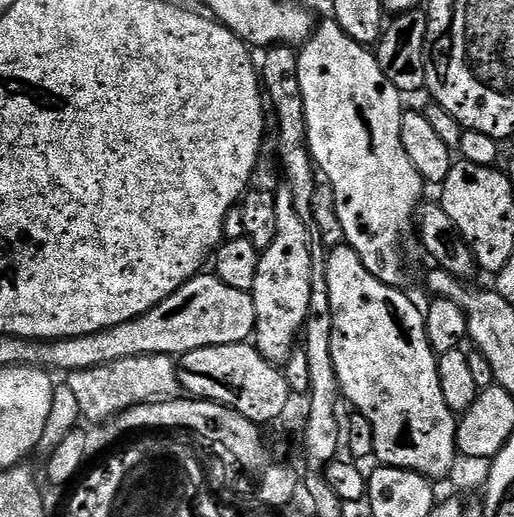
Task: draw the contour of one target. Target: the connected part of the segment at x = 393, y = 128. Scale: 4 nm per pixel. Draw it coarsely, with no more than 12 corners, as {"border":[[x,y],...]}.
{"border":[[328,17],[299,48],[344,243],[400,287],[424,178],[402,92]]}

